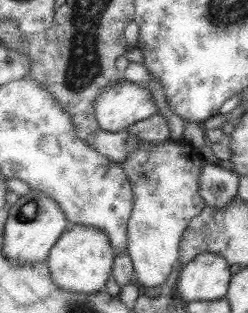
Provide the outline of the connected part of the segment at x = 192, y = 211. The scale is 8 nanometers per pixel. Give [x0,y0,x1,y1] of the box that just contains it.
[124,141,205,287]

